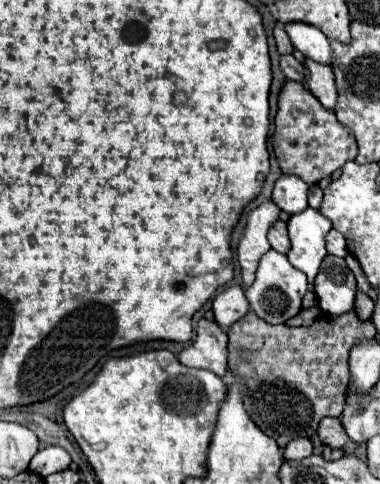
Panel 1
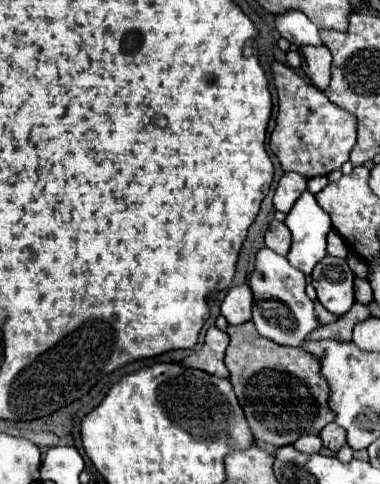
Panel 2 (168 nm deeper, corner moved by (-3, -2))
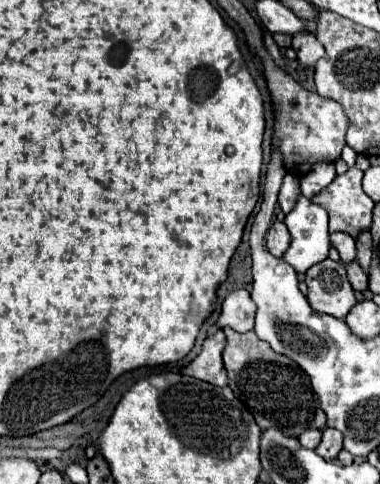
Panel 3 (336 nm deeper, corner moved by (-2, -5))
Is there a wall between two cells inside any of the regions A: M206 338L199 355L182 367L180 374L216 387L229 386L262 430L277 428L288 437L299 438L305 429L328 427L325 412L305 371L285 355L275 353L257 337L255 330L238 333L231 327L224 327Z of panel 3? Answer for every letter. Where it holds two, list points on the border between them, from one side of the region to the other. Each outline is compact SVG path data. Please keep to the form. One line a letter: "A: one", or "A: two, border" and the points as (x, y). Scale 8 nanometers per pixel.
A: two, border (222, 328), (225, 343), (221, 353), (221, 360), (226, 372), (228, 385)

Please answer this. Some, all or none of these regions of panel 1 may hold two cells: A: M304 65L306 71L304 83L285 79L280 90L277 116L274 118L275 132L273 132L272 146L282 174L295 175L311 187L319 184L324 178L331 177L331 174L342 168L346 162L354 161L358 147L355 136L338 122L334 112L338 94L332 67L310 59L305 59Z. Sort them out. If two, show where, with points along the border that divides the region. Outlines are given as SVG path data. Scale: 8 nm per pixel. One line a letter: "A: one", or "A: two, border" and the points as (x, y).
A: two, border (304, 83), (309, 91), (325, 107), (333, 111)

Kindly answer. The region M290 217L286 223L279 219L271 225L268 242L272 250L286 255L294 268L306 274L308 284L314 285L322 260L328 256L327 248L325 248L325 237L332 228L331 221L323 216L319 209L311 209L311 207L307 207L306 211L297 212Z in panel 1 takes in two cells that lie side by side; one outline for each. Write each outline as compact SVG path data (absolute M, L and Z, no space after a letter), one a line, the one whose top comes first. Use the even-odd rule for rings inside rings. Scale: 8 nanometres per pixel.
M311 207L290 217L286 222L290 239L287 259L306 274L308 284L314 285L322 260L328 256L325 237L332 228L331 221L319 209Z
M277 220L268 233L268 242L272 250L286 255L290 250L290 239L288 236L288 226L283 220Z

